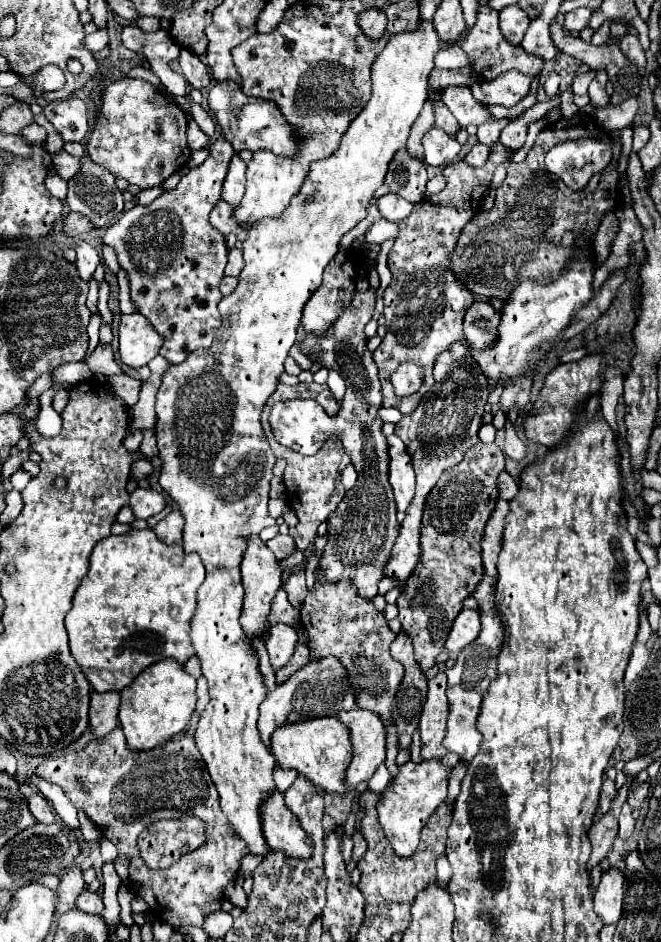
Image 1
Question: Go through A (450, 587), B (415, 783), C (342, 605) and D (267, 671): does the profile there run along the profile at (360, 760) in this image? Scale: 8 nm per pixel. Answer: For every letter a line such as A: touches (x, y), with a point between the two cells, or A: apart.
A: apart
B: apart
C: touches (383, 724)
D: apart

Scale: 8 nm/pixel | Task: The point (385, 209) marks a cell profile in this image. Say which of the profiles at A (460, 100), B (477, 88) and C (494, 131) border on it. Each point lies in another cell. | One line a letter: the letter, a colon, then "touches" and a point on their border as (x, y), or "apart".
A: apart
B: apart
C: apart

